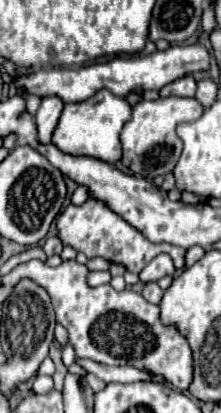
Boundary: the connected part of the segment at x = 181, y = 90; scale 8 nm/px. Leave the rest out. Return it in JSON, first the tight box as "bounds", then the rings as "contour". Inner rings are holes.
{"bounds":[160,75,196,97],"contour":[[[184,75],[182,79],[176,79],[176,81],[172,81],[160,89],[162,97],[170,97],[170,95],[194,97],[194,93],[196,93],[196,79],[192,75]]]}

